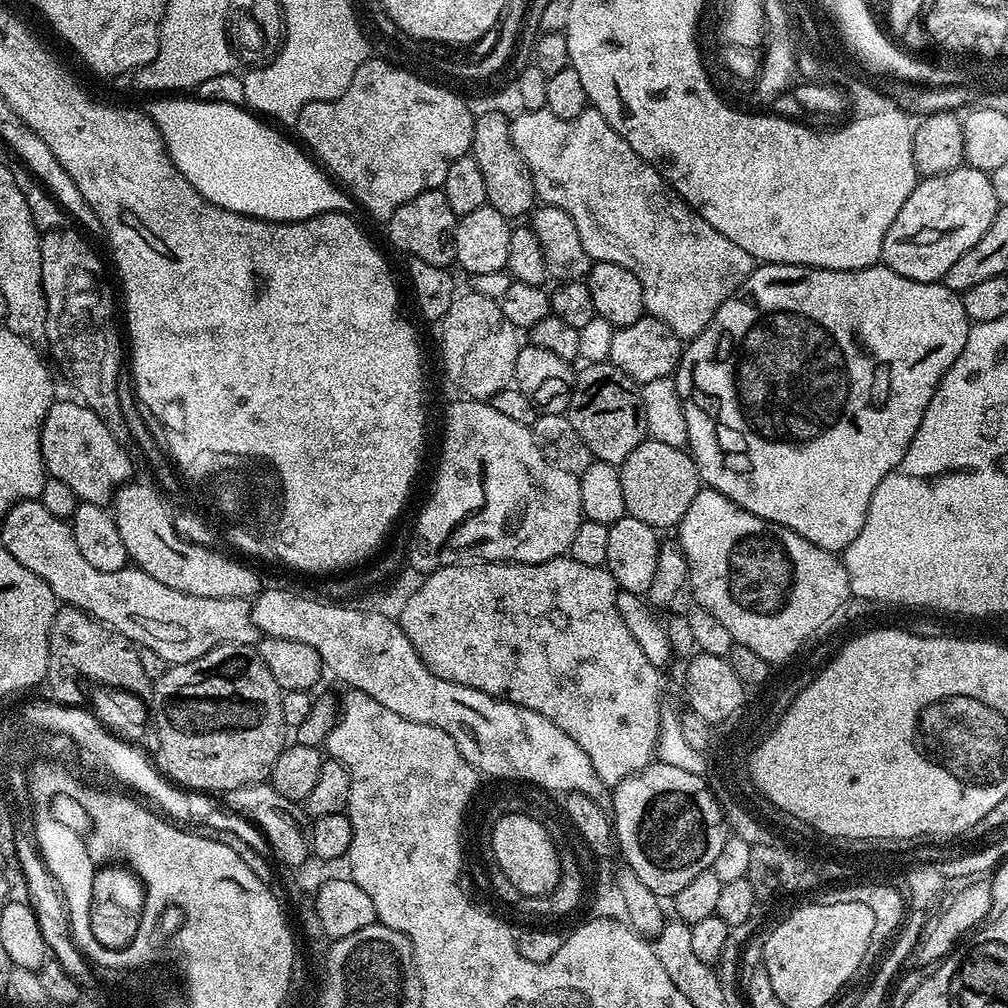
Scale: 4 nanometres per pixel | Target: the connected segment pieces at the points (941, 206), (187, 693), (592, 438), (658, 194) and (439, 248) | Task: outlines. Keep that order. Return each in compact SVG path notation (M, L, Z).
M961 166L941 176L921 179L906 202L902 202L902 210L898 210L894 222L890 222L890 230L886 230L886 238L880 247L883 267L918 282L931 284L943 281L950 266L954 266L954 262L958 262L958 258L962 258L962 254L966 254L966 250L970 250L970 246L974 246L974 242L990 230L997 207L991 175L980 168Z
M223 644L206 654L202 654L202 658L194 658L185 664L171 665L168 672L162 674L160 680L155 681L150 697L150 720L154 726L156 723L157 756L156 754L154 756L156 767L168 780L175 782L177 785L188 790L199 790L207 794L223 794L235 788L245 788L251 784L265 783L271 777L272 768L276 765L280 753L286 747L286 739L284 740L286 725L282 718L282 689L278 686L278 682L274 682L274 674L270 674L266 662L262 662L259 651L255 647L246 644Z
M607 363L589 364L583 370L585 372L581 376L579 373L570 397L572 425L574 430L578 430L582 442L590 446L593 457L599 463L618 466L626 458L626 454L630 454L630 450L634 450L634 446L638 446L646 438L644 403L640 400L640 392L631 392L627 388L629 385L615 375L604 376L610 372Z
M591 106L585 108L584 113L573 120L563 120L555 116L553 112L547 110L538 112L524 110L521 111L521 113L521 116L518 117L517 120L513 119L511 121L512 141L516 149L522 154L522 158L528 163L528 169L532 172L532 181L536 187L537 197L539 197L544 204L553 204L554 207L560 208L566 214L570 214L570 218L578 230L578 238L582 238L582 250L586 250L589 261L614 262L618 266L630 270L634 274L634 278L638 278L638 282L642 282L642 286L644 287L644 306L647 315L666 322L666 326L670 326L670 330L674 330L676 336L681 338L697 336L698 333L712 321L718 309L728 301L728 297L735 296L740 285L748 279L748 275L752 273L754 267L752 256L746 254L746 250L742 250L742 246L734 246L734 242L730 242L730 238L718 234L718 230L714 230L714 226L710 226L710 222L706 222L706 218L698 215L698 213L668 185L667 180L665 180L655 168L651 168L650 165L612 129L610 122L606 122L606 118L602 118L602 114L598 114L596 108Z
M433 190L418 194L418 198L410 198L410 202L398 206L398 210L394 210L392 217L387 220L386 228L388 228L389 242L398 251L405 252L405 257L421 260L422 262L430 262L430 266L448 268L456 259L457 223L458 218L454 214L454 210L450 210L450 202L446 202L446 194L443 190Z

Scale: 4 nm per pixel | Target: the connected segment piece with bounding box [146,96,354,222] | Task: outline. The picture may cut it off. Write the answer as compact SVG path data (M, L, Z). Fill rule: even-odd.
M160 96L151 99L154 101L146 108L146 112L159 130L176 169L198 190L200 196L204 196L212 204L269 222L307 220L328 212L346 214L352 210L350 208L353 208L354 202L349 193L331 181L298 144L296 146L264 124L266 122L249 109L242 109L234 105L237 103L228 100L186 100L182 97Z

